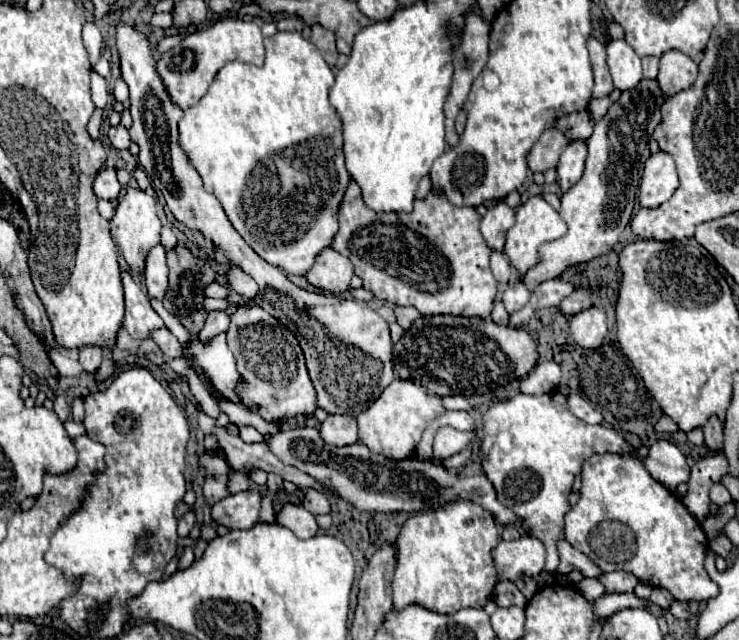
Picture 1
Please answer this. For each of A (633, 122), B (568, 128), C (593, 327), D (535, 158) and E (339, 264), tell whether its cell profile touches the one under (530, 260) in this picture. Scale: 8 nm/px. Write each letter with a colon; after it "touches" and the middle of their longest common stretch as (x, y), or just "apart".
A: touches (548, 242)
B: apart
C: apart
D: apart
E: apart

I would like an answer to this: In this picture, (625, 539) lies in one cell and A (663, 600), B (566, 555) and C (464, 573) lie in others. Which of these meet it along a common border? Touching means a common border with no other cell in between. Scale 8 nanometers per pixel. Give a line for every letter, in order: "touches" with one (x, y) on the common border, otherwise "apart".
A: touches (665, 590)
B: touches (583, 554)
C: apart

